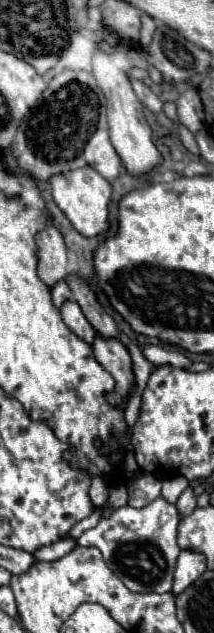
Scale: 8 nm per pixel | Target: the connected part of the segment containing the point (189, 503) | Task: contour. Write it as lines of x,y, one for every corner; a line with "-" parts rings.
191,486
183,490
183,494
181,494
179,500
175,502
175,506
177,506
177,510
179,510
181,516
187,516
187,514
191,514
191,510
195,510
195,506
197,506
197,498
195,498

